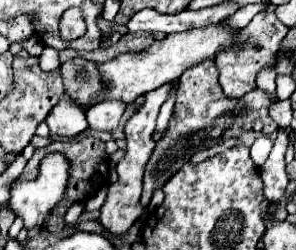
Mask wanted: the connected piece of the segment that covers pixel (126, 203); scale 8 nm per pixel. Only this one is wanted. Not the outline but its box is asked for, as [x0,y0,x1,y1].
[100,84,170,234]

